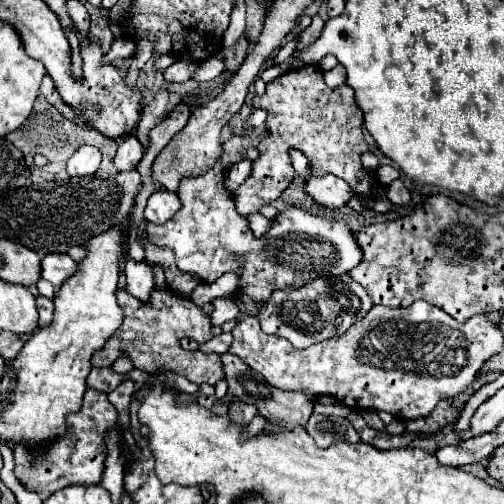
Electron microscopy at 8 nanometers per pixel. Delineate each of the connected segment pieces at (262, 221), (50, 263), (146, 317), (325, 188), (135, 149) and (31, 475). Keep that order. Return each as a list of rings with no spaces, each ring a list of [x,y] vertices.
[[[250,214],[248,216],[248,226],[250,226],[250,230],[256,234],[256,236],[264,236],[266,234],[266,230],[270,228],[270,220],[268,218],[264,218],[262,214]]]
[[[46,254],[42,258],[42,278],[52,282],[54,288],[60,288],[70,274],[76,272],[76,262],[68,254]]]
[[[166,286],[156,288],[150,296],[150,302],[138,302],[128,292],[118,292],[118,304],[124,308],[124,322],[118,332],[106,342],[106,348],[96,352],[92,358],[92,366],[108,368],[120,356],[128,356],[134,368],[142,372],[156,372],[160,368],[172,370],[194,384],[210,384],[216,386],[218,380],[224,378],[222,360],[216,354],[202,354],[202,352],[188,352],[180,346],[180,340],[192,336],[196,342],[208,342],[212,338],[212,324],[210,318],[202,312],[200,306],[190,302],[188,296],[180,296],[170,292]]]
[[[332,174],[328,176],[312,176],[304,184],[304,192],[310,194],[318,204],[324,204],[328,208],[340,208],[344,206],[354,194],[350,194],[350,186]]]
[[[128,134],[126,138],[122,138],[118,142],[118,150],[116,150],[116,156],[112,158],[112,162],[118,172],[130,172],[138,166],[142,156],[144,156],[144,146],[140,144],[140,140],[134,134]]]
[[[86,390],[86,402],[78,414],[70,414],[66,418],[68,422],[68,434],[62,440],[56,440],[54,444],[48,444],[46,448],[38,452],[28,452],[20,444],[14,446],[14,462],[16,462],[16,478],[20,484],[24,484],[28,490],[36,492],[42,500],[52,496],[54,492],[72,486],[72,484],[100,484],[102,472],[104,472],[104,460],[106,460],[106,444],[104,438],[108,430],[116,428],[116,410],[108,402],[108,396],[104,392]]]

